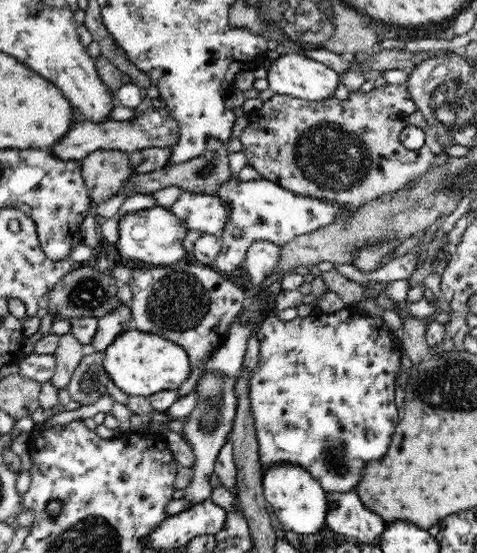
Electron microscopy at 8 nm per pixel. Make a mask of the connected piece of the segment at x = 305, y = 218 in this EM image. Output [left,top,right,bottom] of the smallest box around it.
[213,179,353,271]

